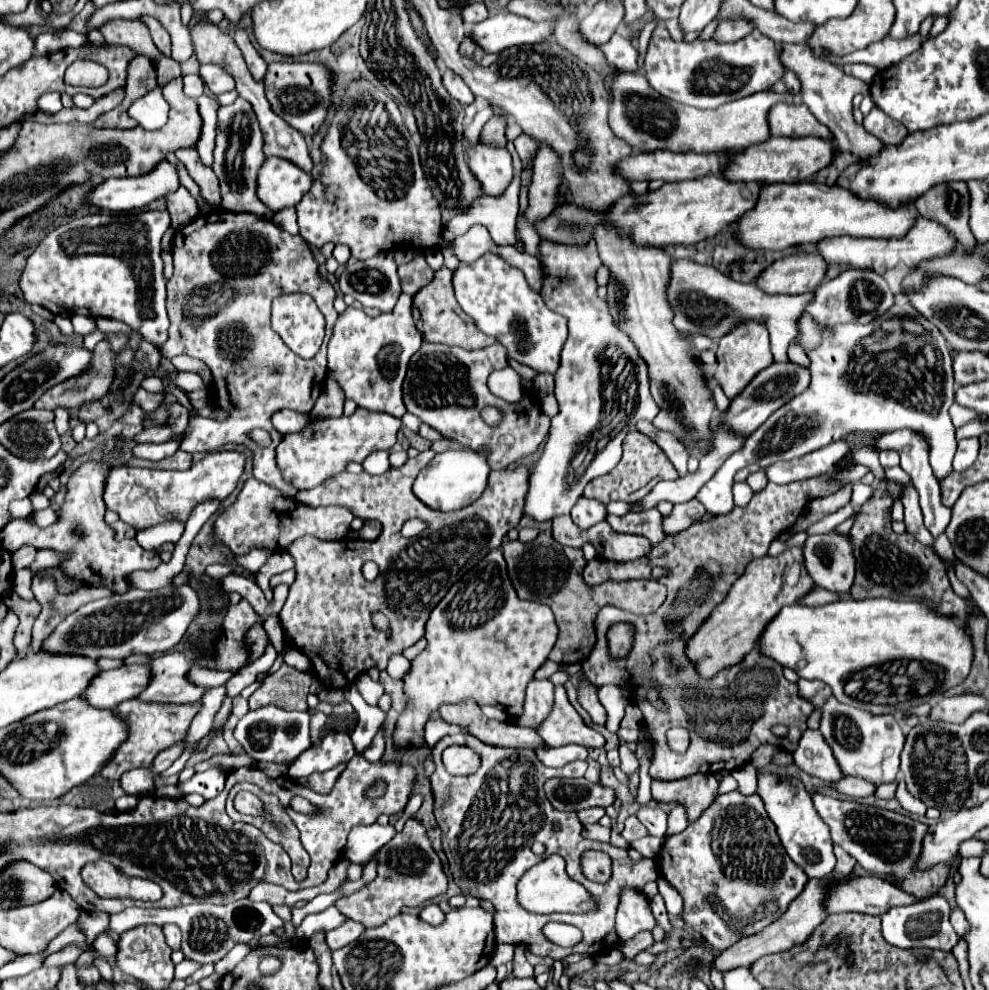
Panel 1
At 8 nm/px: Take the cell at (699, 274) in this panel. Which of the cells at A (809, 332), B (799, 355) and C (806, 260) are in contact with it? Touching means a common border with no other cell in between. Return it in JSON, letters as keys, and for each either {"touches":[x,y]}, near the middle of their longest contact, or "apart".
{"A":{"touches":[797,325]},"B":{"touches":[787,348]},"C":{"touches":[780,293]}}

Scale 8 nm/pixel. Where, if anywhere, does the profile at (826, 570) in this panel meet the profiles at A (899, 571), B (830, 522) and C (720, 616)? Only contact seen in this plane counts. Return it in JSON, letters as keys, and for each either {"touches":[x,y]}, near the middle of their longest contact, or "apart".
{"A":{"touches":[855,562]},"B":{"touches":[820,533]},"C":{"touches":[805,567]}}

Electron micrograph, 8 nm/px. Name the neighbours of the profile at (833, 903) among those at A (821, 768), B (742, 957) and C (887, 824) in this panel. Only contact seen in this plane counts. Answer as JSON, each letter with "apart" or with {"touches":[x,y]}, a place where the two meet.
{"A":"apart","B":{"touches":[826,895]},"C":{"touches":[907,892]}}

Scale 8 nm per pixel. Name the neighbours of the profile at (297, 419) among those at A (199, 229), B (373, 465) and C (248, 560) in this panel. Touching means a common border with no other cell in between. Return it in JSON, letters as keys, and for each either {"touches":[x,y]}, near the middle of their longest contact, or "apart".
{"A":{"touches":[281,410]},"B":"apart","C":"apart"}

